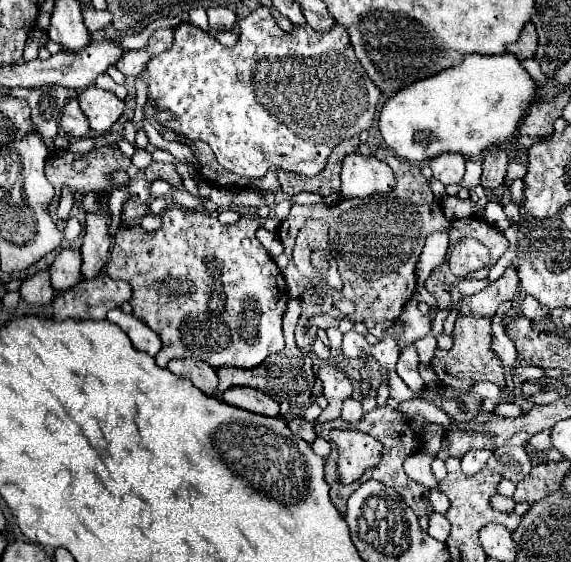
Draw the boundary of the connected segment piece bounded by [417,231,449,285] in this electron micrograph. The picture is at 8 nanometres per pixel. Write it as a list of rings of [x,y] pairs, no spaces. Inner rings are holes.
[[[437,231],[437,233],[427,237],[423,253],[421,253],[419,263],[417,263],[417,283],[419,285],[425,283],[425,279],[433,271],[433,267],[437,267],[437,265],[441,265],[441,261],[445,261],[447,245],[449,245],[449,233],[447,231],[443,231],[443,233]]]

